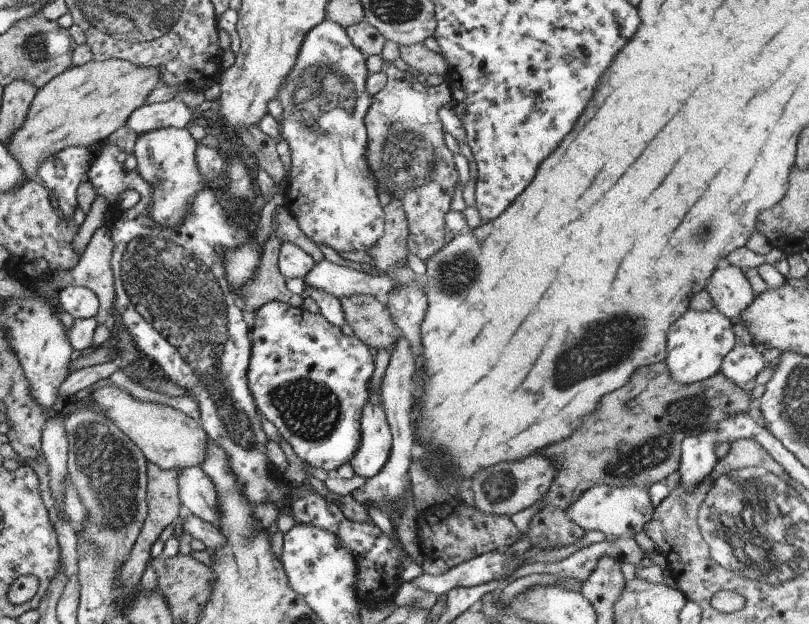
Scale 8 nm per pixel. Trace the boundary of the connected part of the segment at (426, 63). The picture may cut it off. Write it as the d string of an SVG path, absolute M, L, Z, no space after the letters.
M417 43L409 46L399 45L399 54L401 60L424 75L435 74L443 76L448 70L445 59L438 53L435 53L423 43Z

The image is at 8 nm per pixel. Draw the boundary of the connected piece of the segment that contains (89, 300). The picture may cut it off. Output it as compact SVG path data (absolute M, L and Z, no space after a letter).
M71 284L57 292L59 306L74 319L94 318L98 311L98 298L87 288Z

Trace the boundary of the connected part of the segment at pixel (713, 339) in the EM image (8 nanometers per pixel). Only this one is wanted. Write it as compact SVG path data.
M713 309L703 312L687 310L667 330L666 344L664 363L671 378L687 385L701 382L717 373L723 357L737 344L737 340L733 334L733 321L719 312Z

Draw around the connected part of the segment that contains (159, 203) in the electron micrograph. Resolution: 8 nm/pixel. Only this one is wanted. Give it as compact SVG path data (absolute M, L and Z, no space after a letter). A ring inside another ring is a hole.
M184 127L160 128L136 136L132 151L136 162L135 172L151 186L149 216L161 228L175 228L175 224L187 216L195 194L201 189L211 188L209 182L205 182L197 172L194 156L197 145Z

